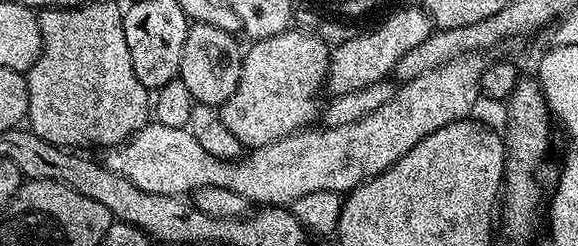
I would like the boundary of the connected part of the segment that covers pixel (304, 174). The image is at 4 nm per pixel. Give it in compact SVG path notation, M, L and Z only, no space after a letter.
M470 53L467 57L453 59L453 63L445 63L445 67L433 67L433 71L417 75L417 79L402 82L389 103L381 103L381 107L377 107L373 115L365 115L365 119L357 119L357 123L319 127L319 130L308 127L263 145L260 149L251 149L242 159L222 161L217 159L217 155L209 155L209 151L205 151L205 147L201 147L201 143L193 139L187 128L148 123L138 129L128 141L108 148L105 164L117 175L129 179L129 183L141 187L141 191L149 191L153 195L177 197L190 194L201 187L229 187L229 191L237 191L237 195L259 207L289 207L294 201L301 199L301 195L313 195L313 191L333 191L346 195L393 167L393 163L413 151L413 147L421 143L425 135L433 135L433 131L441 131L441 127L449 127L449 123L468 120L474 114L471 112L474 111L475 104L481 101L479 80L485 68L483 59L480 54Z

